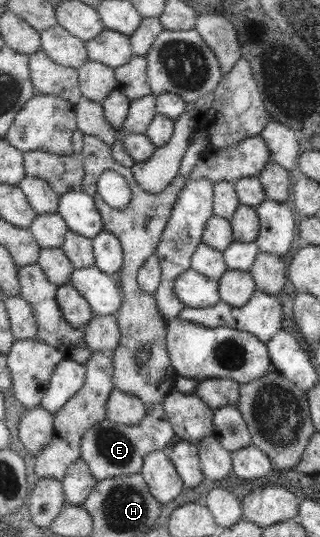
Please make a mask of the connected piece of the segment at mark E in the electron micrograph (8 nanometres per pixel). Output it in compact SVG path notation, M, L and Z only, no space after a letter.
M160 406L148 410L146 420L142 420L142 424L118 424L105 418L84 435L81 458L90 465L90 472L93 472L94 478L98 481L139 473L149 452L166 451L176 439L166 418Z

